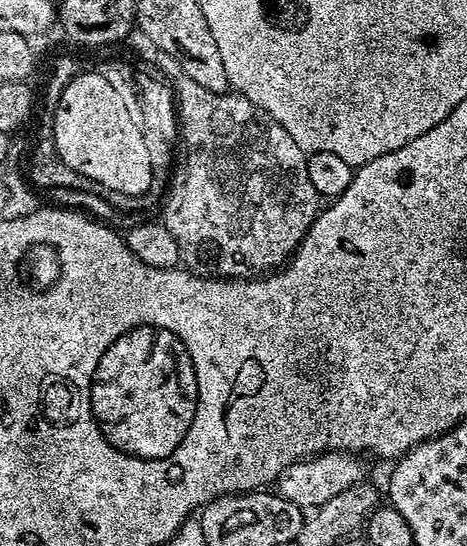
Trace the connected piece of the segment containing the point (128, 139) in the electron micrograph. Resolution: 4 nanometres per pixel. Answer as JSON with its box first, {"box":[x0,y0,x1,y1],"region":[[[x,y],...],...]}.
{"box":[51,69,153,195],"region":[[[85,69],[61,91],[52,108],[51,138],[63,165],[75,169],[75,173],[83,173],[83,177],[91,177],[91,181],[99,181],[115,193],[138,195],[153,186],[151,158],[140,122],[128,105],[97,70]]]}

